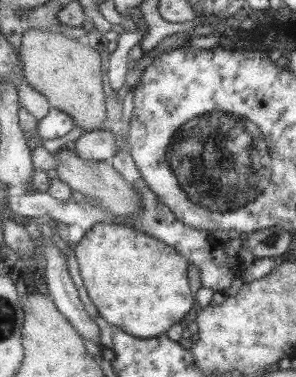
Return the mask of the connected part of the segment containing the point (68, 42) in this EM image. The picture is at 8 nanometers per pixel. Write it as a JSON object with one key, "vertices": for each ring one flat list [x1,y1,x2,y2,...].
{"vertices":[[27,29,24,30,20,41,18,58,25,82,34,91,40,92,47,99,51,108,70,115,74,125,82,133,95,129,106,129,106,127,100,127,106,113,104,113,104,91,102,91,102,83,100,83,100,55,94,49,90,49,87,45,80,45,80,41,74,41,74,38,66,39,57,33]]}

